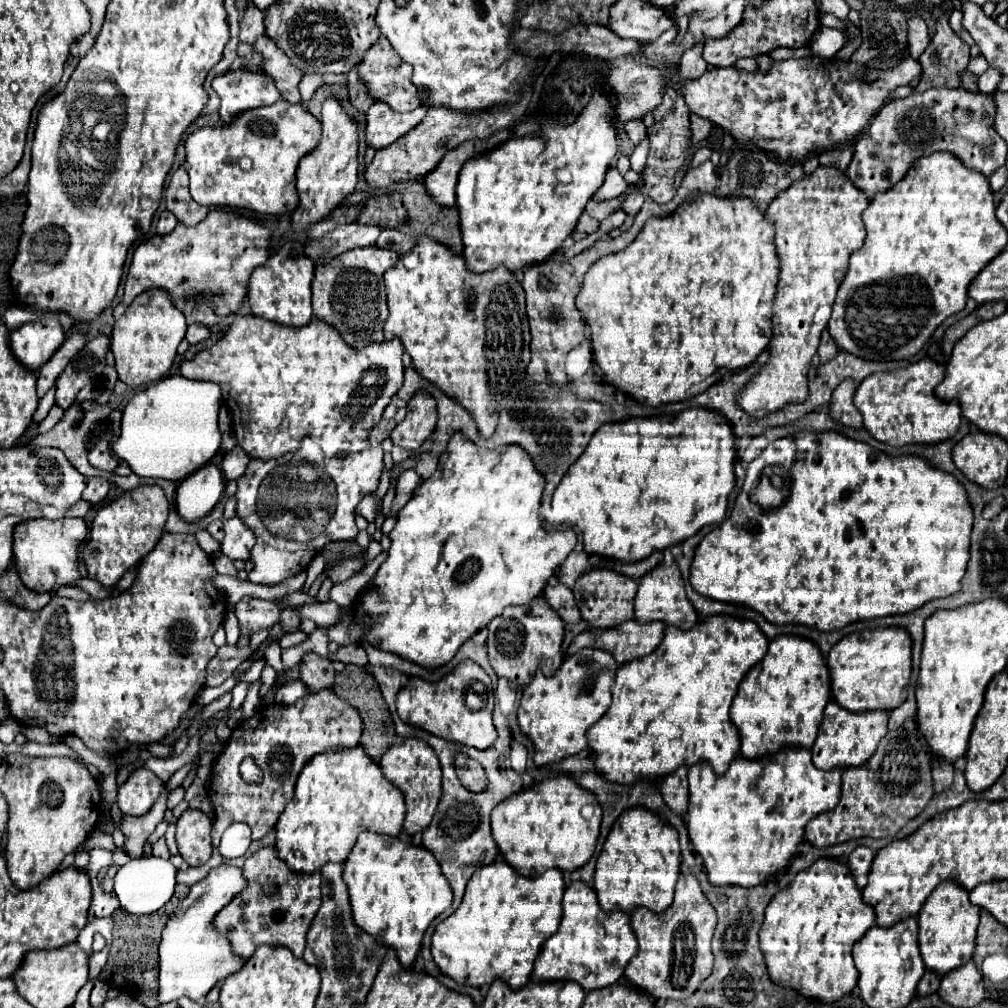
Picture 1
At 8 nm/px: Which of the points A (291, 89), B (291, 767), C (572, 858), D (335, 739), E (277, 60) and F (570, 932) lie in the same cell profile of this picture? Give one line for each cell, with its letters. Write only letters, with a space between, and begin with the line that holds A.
A E
B D
C
F

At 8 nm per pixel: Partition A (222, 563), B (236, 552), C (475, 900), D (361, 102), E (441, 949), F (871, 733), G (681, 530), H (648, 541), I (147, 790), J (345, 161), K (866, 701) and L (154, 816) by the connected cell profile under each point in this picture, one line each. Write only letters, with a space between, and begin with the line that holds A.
A
B
C E
D
F
G H
I
J
K
L

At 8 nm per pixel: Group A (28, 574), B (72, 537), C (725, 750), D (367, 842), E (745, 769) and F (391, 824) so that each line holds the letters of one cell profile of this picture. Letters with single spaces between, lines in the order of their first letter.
A B
C
D
E
F

